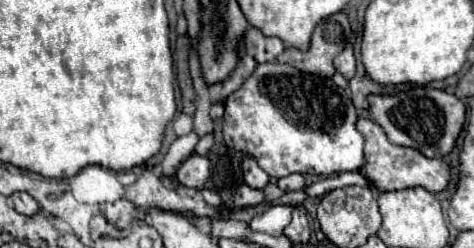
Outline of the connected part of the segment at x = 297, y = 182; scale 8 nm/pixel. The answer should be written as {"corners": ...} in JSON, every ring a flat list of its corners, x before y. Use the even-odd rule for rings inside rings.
{"corners":[[290,174,290,176,284,176,278,180,278,188,280,190,300,190,304,188,304,176,302,174]]}

